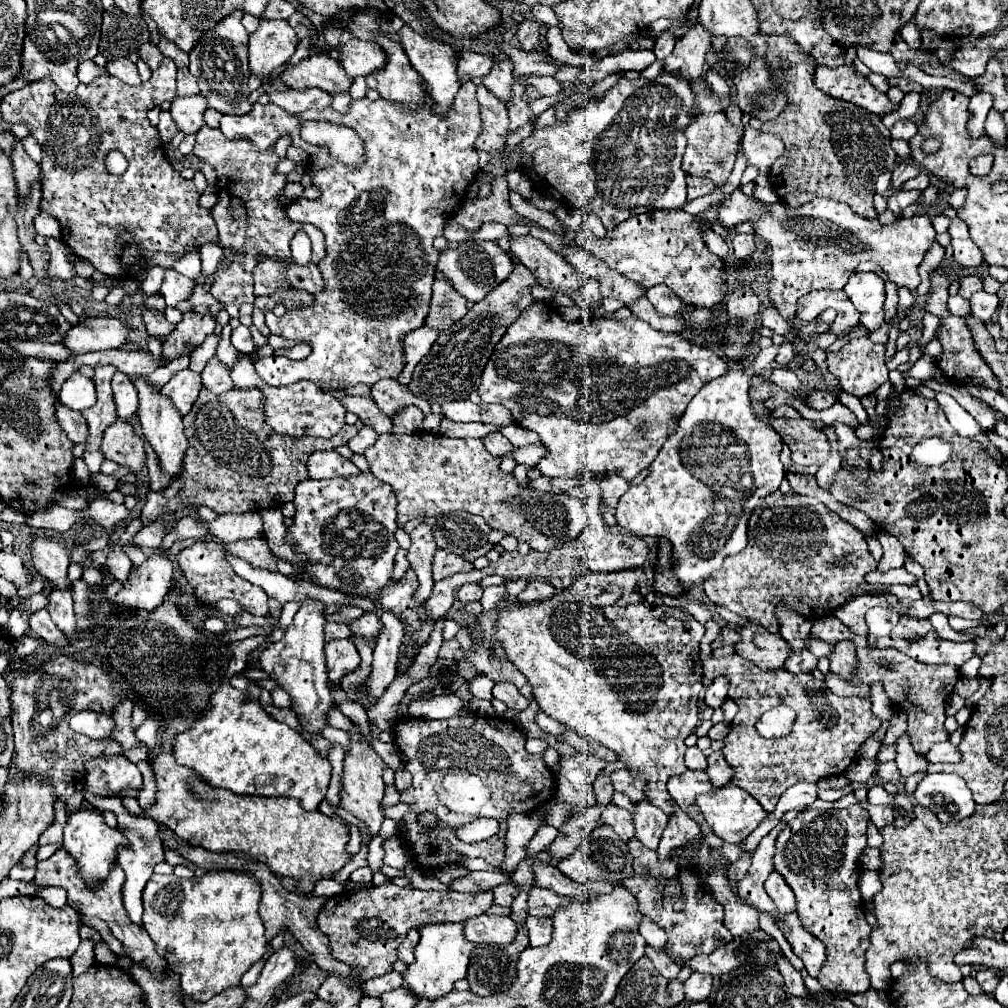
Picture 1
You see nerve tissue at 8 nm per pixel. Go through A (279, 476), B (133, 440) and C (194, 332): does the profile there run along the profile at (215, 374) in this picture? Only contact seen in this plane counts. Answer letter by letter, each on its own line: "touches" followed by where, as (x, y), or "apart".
A: touches (217, 393)
B: apart
C: apart

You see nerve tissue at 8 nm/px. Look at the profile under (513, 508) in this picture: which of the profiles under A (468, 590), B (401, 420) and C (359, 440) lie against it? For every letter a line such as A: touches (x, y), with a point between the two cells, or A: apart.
A: apart
B: touches (407, 433)
C: touches (371, 444)

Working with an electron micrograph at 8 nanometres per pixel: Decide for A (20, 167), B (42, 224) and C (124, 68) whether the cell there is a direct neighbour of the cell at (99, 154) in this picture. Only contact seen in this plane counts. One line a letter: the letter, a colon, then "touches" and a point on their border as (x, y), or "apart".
A: touches (40, 172)
B: touches (56, 220)
C: touches (124, 82)

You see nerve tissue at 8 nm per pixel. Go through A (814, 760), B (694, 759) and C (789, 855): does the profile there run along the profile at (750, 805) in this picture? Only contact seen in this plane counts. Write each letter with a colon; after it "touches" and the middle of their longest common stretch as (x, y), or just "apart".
A: touches (751, 795)
B: apart
C: apart

